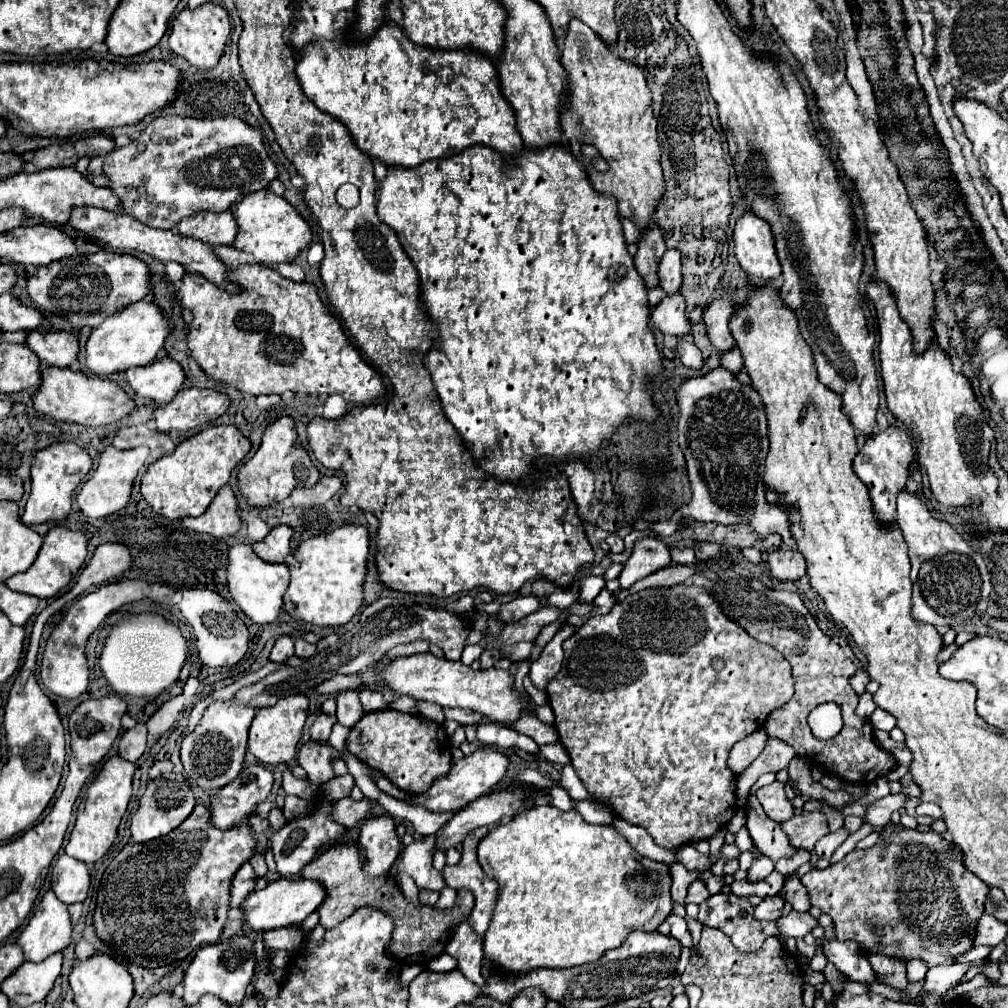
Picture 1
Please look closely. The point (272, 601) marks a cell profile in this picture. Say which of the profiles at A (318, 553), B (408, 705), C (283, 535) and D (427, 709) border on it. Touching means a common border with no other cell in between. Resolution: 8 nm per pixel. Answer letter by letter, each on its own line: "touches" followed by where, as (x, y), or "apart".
A: touches (288, 585)
B: apart
C: touches (263, 559)
D: apart

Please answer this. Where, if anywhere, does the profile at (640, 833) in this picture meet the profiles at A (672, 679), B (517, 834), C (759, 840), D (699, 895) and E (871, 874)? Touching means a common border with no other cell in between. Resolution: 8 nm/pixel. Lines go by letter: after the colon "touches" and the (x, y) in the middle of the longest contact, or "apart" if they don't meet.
A: touches (645, 830)
B: touches (634, 850)
C: apart
D: apart
E: apart

